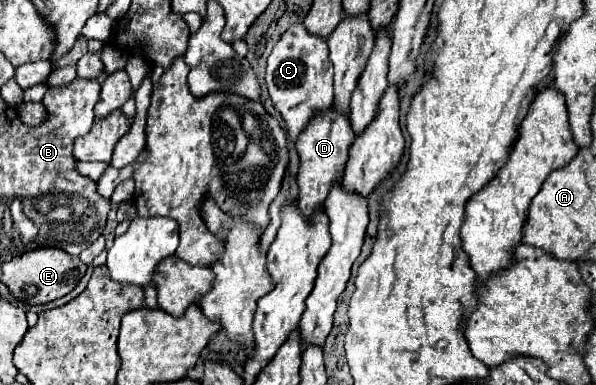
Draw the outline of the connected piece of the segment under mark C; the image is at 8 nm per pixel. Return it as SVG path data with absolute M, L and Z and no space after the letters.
M304 24L290 26L268 56L266 84L274 106L280 110L288 128L290 140L296 140L304 124L316 110L324 110L334 100L332 62L328 58L328 44L322 36L312 36Z

